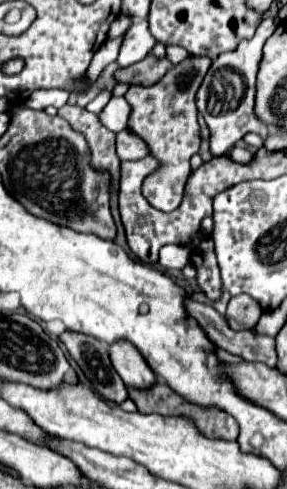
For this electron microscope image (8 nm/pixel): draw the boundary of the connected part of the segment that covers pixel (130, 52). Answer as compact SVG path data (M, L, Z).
M133 20L133 26L125 34L125 40L123 40L123 46L121 46L117 62L123 68L131 66L135 62L141 62L151 52L155 42L157 40L151 36L147 20Z

